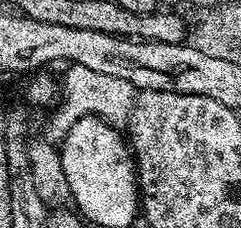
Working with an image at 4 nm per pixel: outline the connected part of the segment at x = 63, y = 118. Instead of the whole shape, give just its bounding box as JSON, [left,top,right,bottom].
[46,64,138,142]

